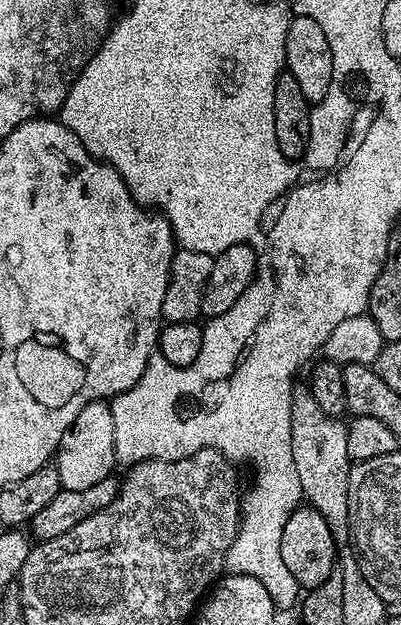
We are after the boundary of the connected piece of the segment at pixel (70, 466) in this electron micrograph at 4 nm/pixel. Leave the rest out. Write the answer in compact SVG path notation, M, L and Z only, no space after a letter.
M96 400L86 405L63 434L56 454L56 468L63 490L88 489L111 476L115 465L114 419L111 406L105 400Z

